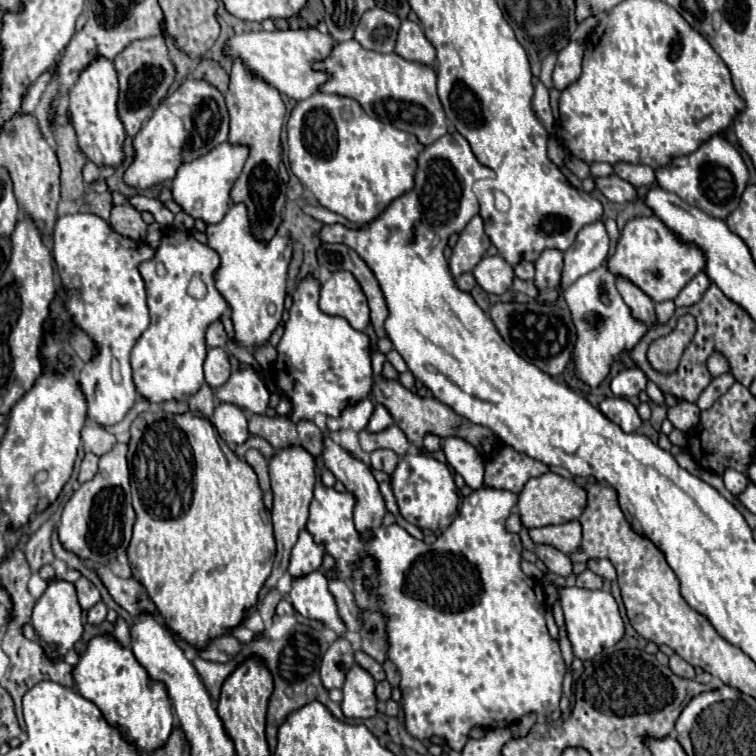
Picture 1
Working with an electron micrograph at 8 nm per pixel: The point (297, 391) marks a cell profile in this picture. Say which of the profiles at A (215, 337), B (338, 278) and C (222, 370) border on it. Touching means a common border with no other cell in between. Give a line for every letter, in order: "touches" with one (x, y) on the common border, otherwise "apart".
A: apart
B: touches (334, 315)
C: apart

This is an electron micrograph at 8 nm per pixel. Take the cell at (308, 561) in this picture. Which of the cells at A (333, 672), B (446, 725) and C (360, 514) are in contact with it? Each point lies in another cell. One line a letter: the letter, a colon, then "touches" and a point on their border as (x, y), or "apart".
A: apart
B: touches (315, 540)
C: apart

